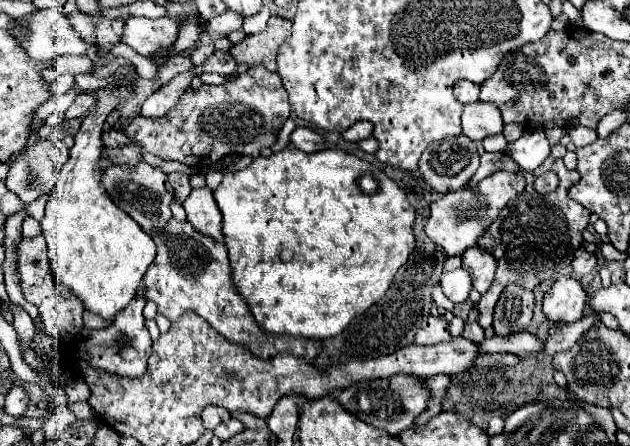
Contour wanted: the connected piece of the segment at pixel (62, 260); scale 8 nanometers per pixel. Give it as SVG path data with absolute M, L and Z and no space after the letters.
M122 76L116 84L92 90L96 106L90 118L82 120L78 134L74 136L74 148L70 160L60 172L60 182L52 192L52 198L42 220L42 234L48 242L48 260L56 282L63 284L82 300L84 308L92 314L114 322L116 314L124 310L138 294L142 278L156 256L152 238L108 196L100 184L100 150L102 150L102 126L106 116L118 108L120 102L134 96L134 80Z

